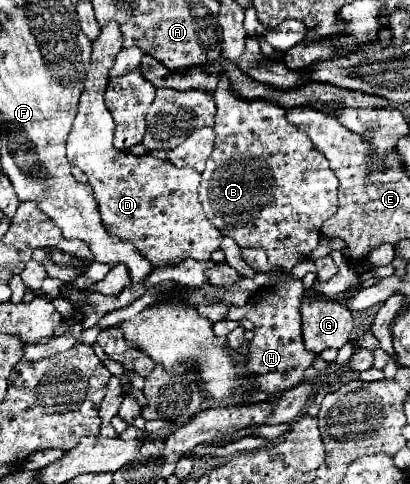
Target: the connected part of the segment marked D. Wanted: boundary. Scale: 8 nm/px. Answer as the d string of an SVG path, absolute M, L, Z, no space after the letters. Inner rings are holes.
M109 22L93 42L91 68L83 82L79 114L67 140L67 158L87 174L107 230L113 236L133 242L135 248L153 262L153 266L167 266L169 258L211 260L211 252L221 244L221 234L209 222L197 200L201 174L189 166L175 168L157 156L117 152L113 146L115 122L103 104L103 94L109 82L107 70L121 50L121 40L119 24ZM153 198L155 206L151 206Z

